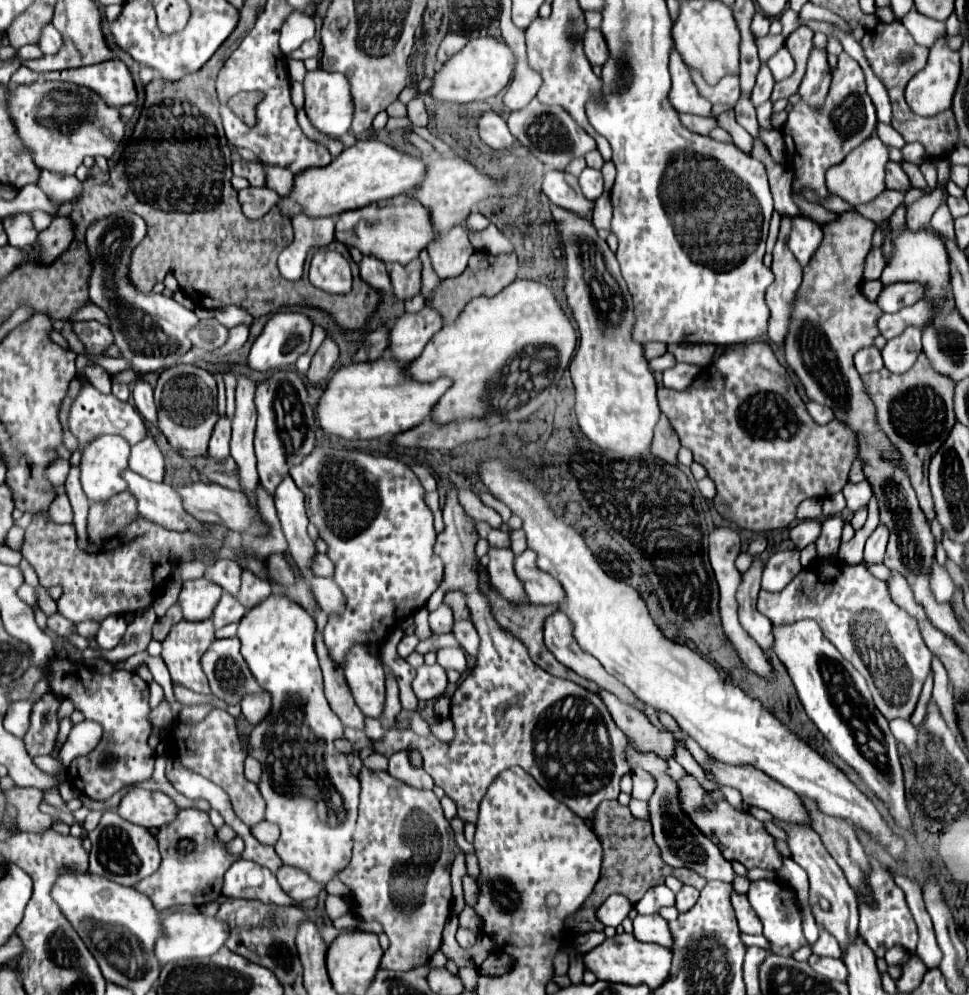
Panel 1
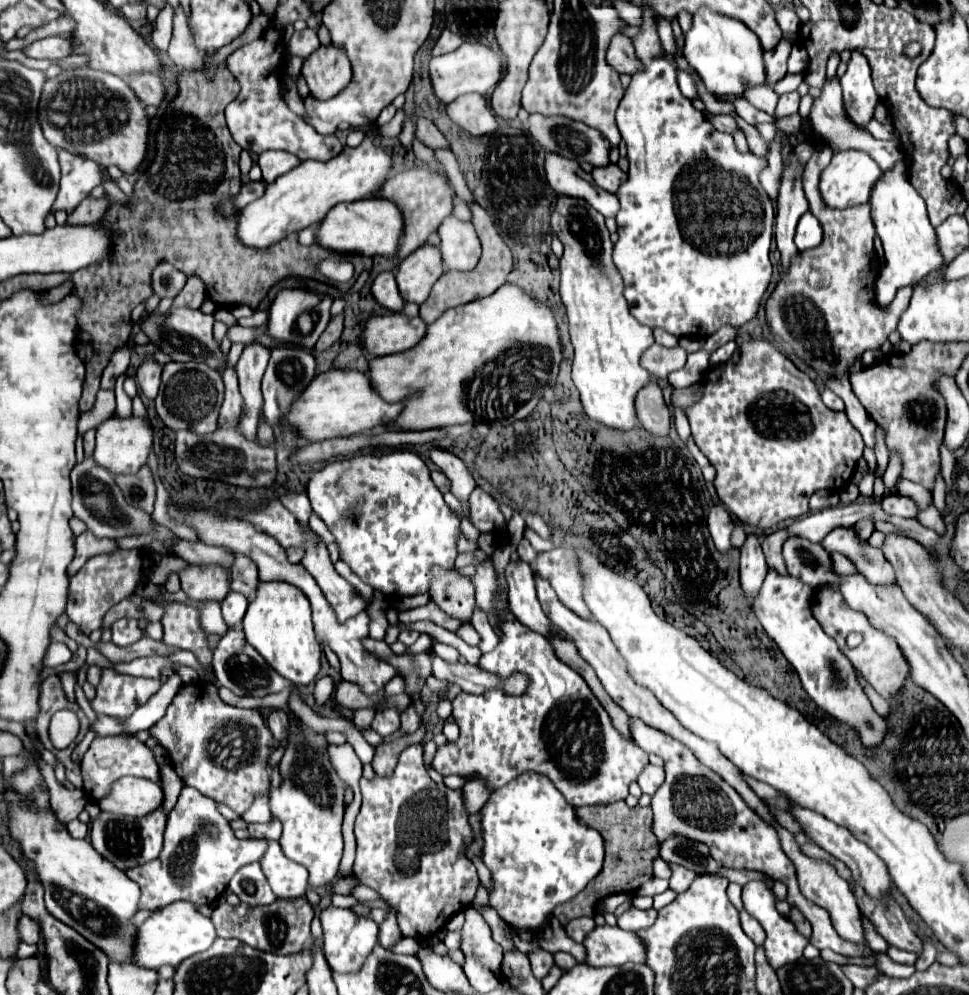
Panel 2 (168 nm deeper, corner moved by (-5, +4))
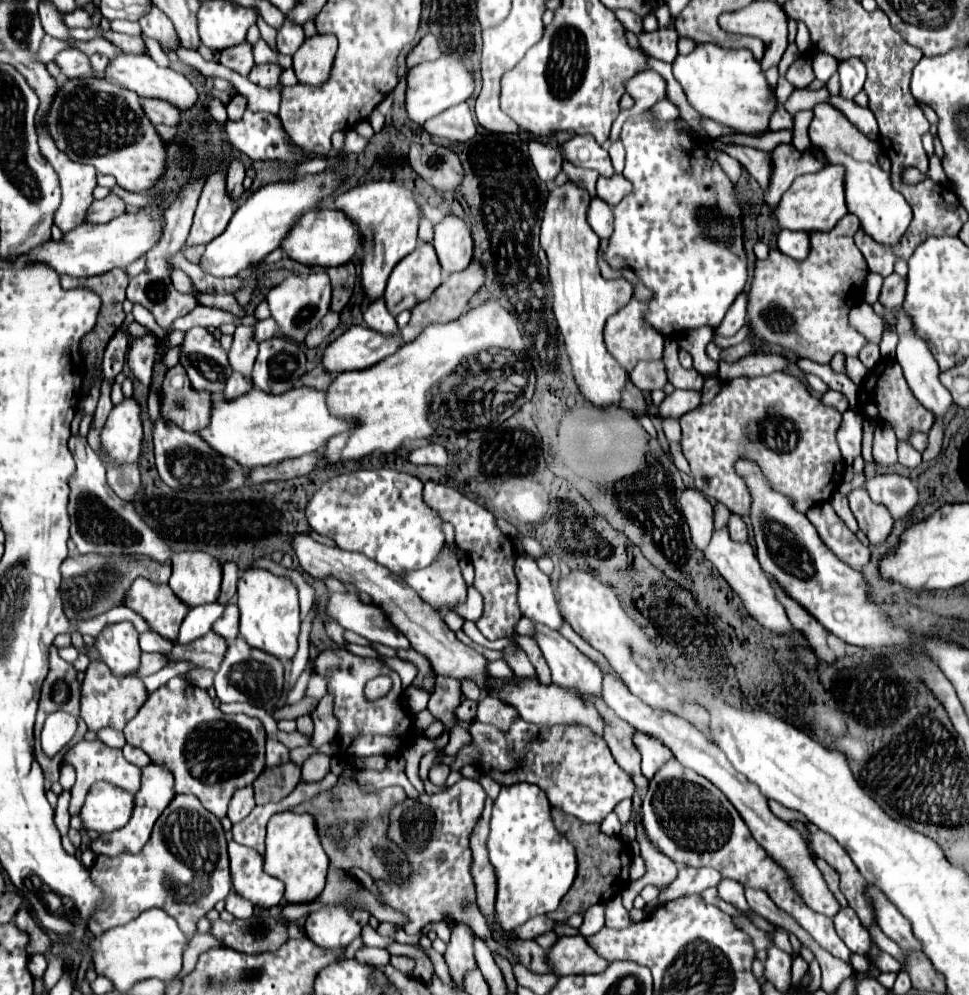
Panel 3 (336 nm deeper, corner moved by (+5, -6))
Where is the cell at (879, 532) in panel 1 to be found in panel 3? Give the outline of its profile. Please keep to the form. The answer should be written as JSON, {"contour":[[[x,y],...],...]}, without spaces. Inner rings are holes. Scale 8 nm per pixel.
{"contour":[[[881,474],[865,482],[871,498],[889,508],[893,518],[905,516],[917,504],[917,488],[899,474]]]}

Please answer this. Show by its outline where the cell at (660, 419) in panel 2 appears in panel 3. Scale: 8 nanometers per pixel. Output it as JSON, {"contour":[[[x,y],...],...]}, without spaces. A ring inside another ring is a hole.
{"contour":[[[631,382],[625,384],[625,390],[621,392],[621,408],[627,408],[631,412],[641,412],[645,410],[645,400],[641,390],[637,390],[637,386],[633,386]]]}

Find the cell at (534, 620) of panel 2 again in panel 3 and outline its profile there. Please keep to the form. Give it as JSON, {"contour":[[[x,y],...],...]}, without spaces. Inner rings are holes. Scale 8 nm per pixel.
{"contour":[[[535,626],[533,636],[551,668],[553,682],[579,694],[601,698],[603,670],[579,652],[567,638],[547,626]]]}

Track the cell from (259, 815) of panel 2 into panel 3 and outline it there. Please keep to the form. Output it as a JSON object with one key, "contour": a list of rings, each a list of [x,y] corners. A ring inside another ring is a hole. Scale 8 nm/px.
{"contour":[[[245,786],[241,790],[237,790],[229,802],[229,820],[233,824],[241,822],[251,810],[255,808],[255,800],[253,800],[253,786]]]}

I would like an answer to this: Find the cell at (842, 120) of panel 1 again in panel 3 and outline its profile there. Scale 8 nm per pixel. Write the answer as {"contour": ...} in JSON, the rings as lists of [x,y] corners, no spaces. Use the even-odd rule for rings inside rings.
{"contour":[[[849,58],[839,62],[839,78],[841,78],[841,96],[851,100],[857,92],[863,90],[865,82],[865,64],[859,58]]]}

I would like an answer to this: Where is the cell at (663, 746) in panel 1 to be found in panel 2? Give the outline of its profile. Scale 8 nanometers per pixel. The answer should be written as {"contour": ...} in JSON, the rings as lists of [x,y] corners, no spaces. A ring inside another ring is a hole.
{"contour":[[[631,718],[631,736],[645,752],[657,754],[665,760],[667,778],[661,784],[661,788],[655,792],[653,802],[651,802],[653,832],[655,832],[659,842],[663,842],[667,836],[679,834],[679,836],[685,836],[685,838],[707,844],[711,848],[711,856],[715,860],[719,860],[723,866],[765,872],[765,874],[773,876],[775,880],[781,880],[783,884],[787,884],[787,888],[789,888],[787,902],[795,904],[805,914],[805,918],[811,922],[811,926],[813,926],[811,944],[815,948],[819,948],[819,950],[831,948],[833,952],[849,956],[849,958],[873,954],[877,958],[879,972],[885,974],[885,976],[891,976],[891,978],[909,978],[915,972],[915,966],[897,964],[887,954],[875,954],[869,948],[859,948],[859,946],[853,946],[853,944],[845,942],[835,932],[827,910],[809,902],[799,892],[795,866],[791,864],[791,860],[781,850],[777,830],[771,824],[767,824],[753,808],[749,808],[743,802],[743,798],[735,792],[735,788],[731,788],[721,776],[711,772],[711,768],[699,764],[699,760],[695,760],[695,754],[687,746],[679,744],[675,738],[659,732],[657,728],[651,728],[651,726],[643,724],[643,720],[639,720],[639,718]]]}

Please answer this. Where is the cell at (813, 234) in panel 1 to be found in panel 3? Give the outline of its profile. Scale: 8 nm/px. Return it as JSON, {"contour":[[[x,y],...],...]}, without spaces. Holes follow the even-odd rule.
{"contour":[[[781,230],[777,246],[783,254],[795,258],[795,260],[805,260],[809,256],[809,234],[807,232],[793,232],[793,230]]]}

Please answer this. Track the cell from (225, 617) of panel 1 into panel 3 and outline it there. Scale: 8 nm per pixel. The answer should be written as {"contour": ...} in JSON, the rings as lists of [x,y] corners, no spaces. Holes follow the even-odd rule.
{"contour":[[[227,604],[223,616],[215,622],[213,630],[221,634],[227,642],[235,642],[239,636],[239,608],[235,604]]]}

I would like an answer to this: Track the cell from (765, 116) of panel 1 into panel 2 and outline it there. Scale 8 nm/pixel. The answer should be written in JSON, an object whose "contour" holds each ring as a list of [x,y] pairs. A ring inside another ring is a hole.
{"contour":[[[787,74],[783,80],[779,80],[773,90],[781,96],[781,94],[787,94],[787,92],[793,92],[797,90],[797,86],[801,84],[801,74]]]}

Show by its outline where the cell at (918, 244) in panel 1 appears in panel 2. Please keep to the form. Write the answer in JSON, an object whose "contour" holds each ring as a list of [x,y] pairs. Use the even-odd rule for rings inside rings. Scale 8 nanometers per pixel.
{"contour":[[[897,162],[891,172],[885,172],[871,192],[871,216],[877,228],[877,236],[885,248],[885,266],[875,284],[875,298],[881,306],[891,304],[895,292],[903,286],[913,286],[929,272],[945,266],[945,258],[939,252],[935,228],[929,222],[925,202],[915,192],[905,176],[903,162]]]}

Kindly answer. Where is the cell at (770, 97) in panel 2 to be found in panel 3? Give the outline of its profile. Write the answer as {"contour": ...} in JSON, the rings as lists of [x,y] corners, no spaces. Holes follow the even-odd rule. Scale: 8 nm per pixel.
{"contour":[[[783,106],[771,116],[771,130],[793,130],[793,116]]]}

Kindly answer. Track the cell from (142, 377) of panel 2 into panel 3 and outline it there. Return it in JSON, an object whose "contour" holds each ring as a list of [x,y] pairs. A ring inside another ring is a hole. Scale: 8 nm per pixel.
{"contour":[[[147,330],[147,334],[141,338],[133,338],[127,352],[127,364],[133,376],[145,386],[149,386],[151,382],[155,352],[157,352],[157,336],[151,330]]]}

